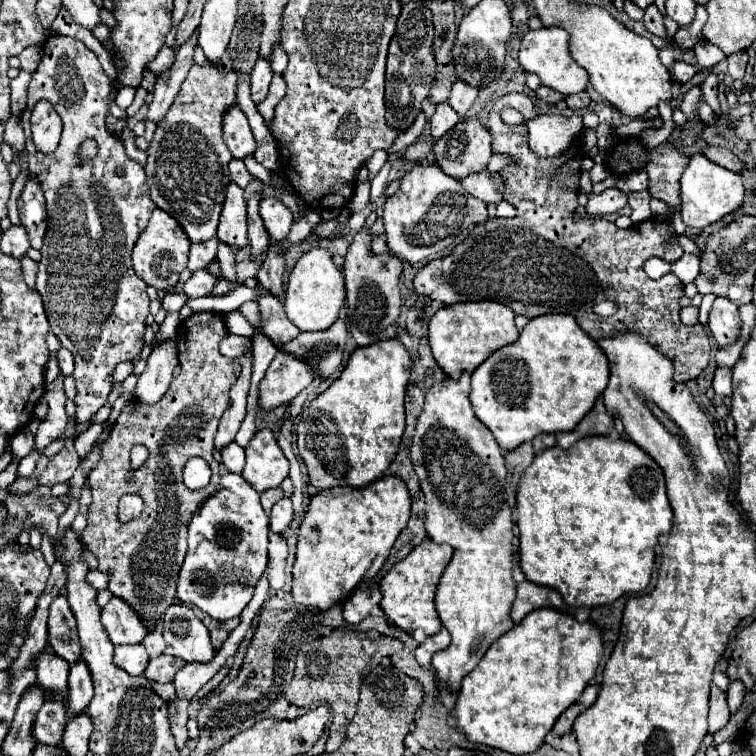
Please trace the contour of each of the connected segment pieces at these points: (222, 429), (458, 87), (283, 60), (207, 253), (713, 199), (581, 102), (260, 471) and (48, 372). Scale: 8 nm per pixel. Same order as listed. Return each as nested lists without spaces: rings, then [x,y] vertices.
[[[246,355],[240,359],[240,363],[242,363],[242,373],[230,391],[230,407],[222,415],[218,433],[214,437],[214,447],[218,451],[222,451],[226,445],[230,445],[234,441],[234,435],[238,433],[238,429],[246,417],[246,397],[248,397],[250,375],[252,375],[252,357]]]
[[[456,81],[456,83],[452,85],[448,103],[450,103],[450,107],[452,107],[460,117],[464,117],[466,111],[472,107],[472,103],[474,103],[476,97],[478,97],[478,87],[468,87],[464,81]]]
[[[276,47],[274,53],[272,53],[272,69],[274,69],[274,73],[282,73],[286,69],[286,63],[288,63],[288,57],[286,57],[284,49]]]
[[[210,239],[206,243],[198,243],[190,247],[190,261],[188,261],[188,269],[190,271],[198,271],[204,269],[204,265],[208,265],[214,257],[217,256],[218,239]]]
[[[692,155],[686,171],[680,179],[680,195],[682,195],[682,221],[692,229],[704,229],[724,215],[736,211],[744,201],[744,185],[738,173],[732,173],[716,163],[708,161],[704,155]]]
[[[586,91],[576,93],[576,95],[568,95],[568,97],[566,97],[566,105],[568,105],[568,109],[572,109],[572,111],[580,111],[580,109],[586,109],[586,107],[590,105],[590,97],[588,97]]]
[[[270,429],[258,431],[246,447],[242,477],[258,491],[278,487],[288,477],[288,461]]]
[[[50,353],[48,363],[46,363],[46,367],[44,367],[44,381],[46,381],[46,383],[52,383],[58,375],[60,375],[60,369],[58,369],[58,363],[56,363],[56,355]]]

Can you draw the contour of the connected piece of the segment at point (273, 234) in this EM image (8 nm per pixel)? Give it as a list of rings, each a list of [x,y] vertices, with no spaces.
[[[264,197],[260,203],[260,215],[272,241],[284,241],[288,237],[294,217],[278,197]]]

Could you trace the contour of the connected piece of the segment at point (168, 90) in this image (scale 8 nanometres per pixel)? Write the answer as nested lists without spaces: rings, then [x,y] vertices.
[[[194,29],[192,37],[178,49],[174,63],[170,65],[170,69],[166,69],[164,73],[160,73],[156,77],[156,85],[154,85],[154,101],[148,105],[148,119],[150,121],[160,121],[164,117],[164,113],[170,109],[174,97],[178,95],[178,89],[182,85],[182,81],[186,79],[186,73],[190,69],[190,65],[194,63],[194,49],[198,45],[198,29]]]

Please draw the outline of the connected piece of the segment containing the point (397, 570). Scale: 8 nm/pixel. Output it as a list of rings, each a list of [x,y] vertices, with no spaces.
[[[430,539],[420,543],[418,547],[412,549],[412,553],[404,559],[398,561],[380,581],[380,593],[382,601],[380,607],[386,613],[388,621],[392,621],[398,629],[412,633],[414,629],[422,629],[426,635],[434,635],[442,629],[440,617],[434,607],[434,593],[438,587],[438,581],[450,563],[452,557],[452,547],[450,545],[438,545]]]

